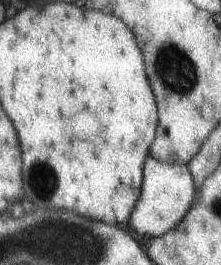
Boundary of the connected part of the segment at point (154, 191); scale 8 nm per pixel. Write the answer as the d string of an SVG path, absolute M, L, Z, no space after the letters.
M146 157L140 196L126 226L136 233L158 238L178 226L196 199L196 187L187 165L167 165Z

